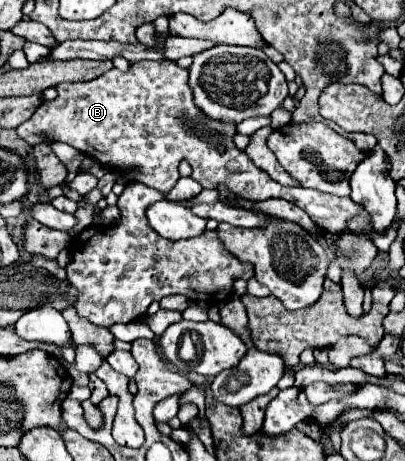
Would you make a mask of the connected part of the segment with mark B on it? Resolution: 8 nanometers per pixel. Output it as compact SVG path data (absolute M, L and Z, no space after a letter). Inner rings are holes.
M131 61L129 71L111 69L103 77L97 77L87 83L61 83L57 87L57 97L49 105L41 105L29 121L17 127L17 135L29 145L41 143L67 143L81 151L87 157L95 157L99 165L109 171L137 171L131 181L149 185L157 191L167 193L179 179L177 167L181 161L189 161L193 169L193 179L201 183L203 189L217 189L217 185L225 185L231 193L245 197L249 201L265 201L271 197L285 199L303 209L315 223L327 227L327 231L337 236L345 227L354 231L367 227L367 213L359 205L355 205L349 197L335 197L327 193L319 193L315 189L305 187L285 187L273 181L265 171L257 169L253 161L249 161L247 153L241 151L233 137L237 135L237 123L221 125L221 121L207 119L197 105L193 103L193 89L189 87L189 71L181 69L175 61ZM203 123L203 131L197 131L195 125Z

